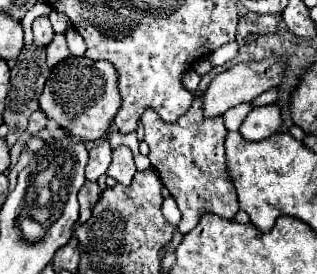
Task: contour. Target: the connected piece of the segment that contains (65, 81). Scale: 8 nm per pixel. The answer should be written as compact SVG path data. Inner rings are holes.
M69 56L61 60L49 74L47 84L39 96L39 108L47 118L55 120L71 136L79 140L95 142L107 134L113 116L121 106L121 96L117 88L117 72L111 64L99 60L93 62L85 56Z

